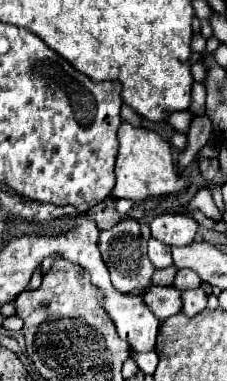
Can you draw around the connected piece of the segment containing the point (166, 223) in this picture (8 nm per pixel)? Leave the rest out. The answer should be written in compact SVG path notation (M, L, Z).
M159 214L151 220L151 236L167 246L187 246L193 242L199 224L189 214Z

